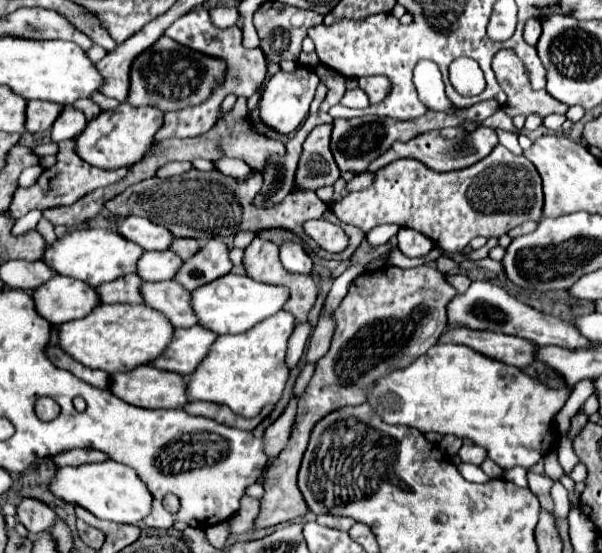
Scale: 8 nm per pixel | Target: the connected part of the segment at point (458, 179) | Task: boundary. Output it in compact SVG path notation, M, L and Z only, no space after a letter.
M497 145L483 161L461 169L461 171L449 171L449 173L437 173L427 169L423 163L413 159L399 159L391 165L379 169L375 173L373 185L369 185L363 191L355 191L345 195L339 203L331 205L335 217L341 223L355 225L363 229L363 233L369 233L373 227L383 223L395 223L399 227L409 227L419 231L421 235L429 237L437 249L447 253L459 253L467 247L467 243L473 237L501 237L509 229L521 225L523 221L539 221L541 209L543 209L543 191L541 191L541 177L523 155L513 155L503 145Z

